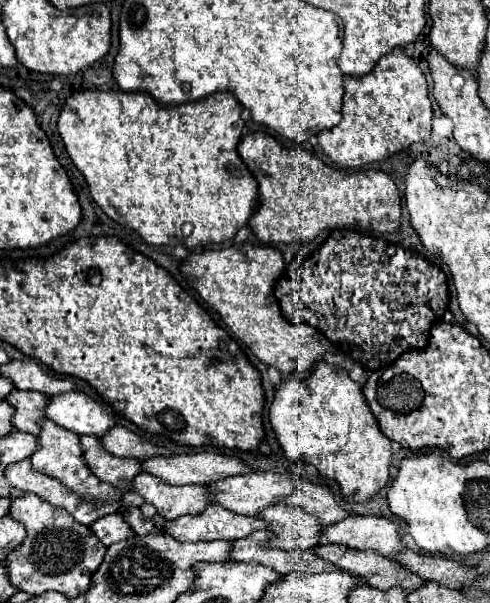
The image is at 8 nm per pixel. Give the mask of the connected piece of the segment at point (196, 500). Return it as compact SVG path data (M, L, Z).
M139 473L133 479L133 491L143 495L147 503L155 505L157 513L169 521L181 515L201 515L209 499L207 485L169 485L151 473Z

